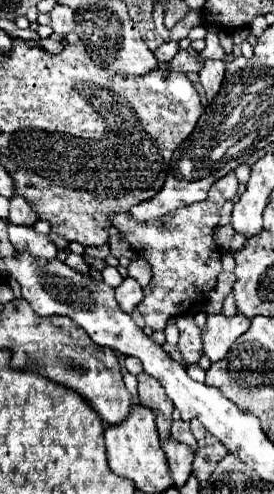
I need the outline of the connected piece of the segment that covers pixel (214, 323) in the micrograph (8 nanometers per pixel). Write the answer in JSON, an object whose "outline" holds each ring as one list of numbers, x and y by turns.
{"outline":[[222,313,218,315,208,315,206,327,202,329,202,347,204,347,204,355,216,363,220,359,224,359,224,355,228,353,230,345,242,335,246,333,250,327,250,319,242,319,242,315,234,315,234,317,224,317]]}

